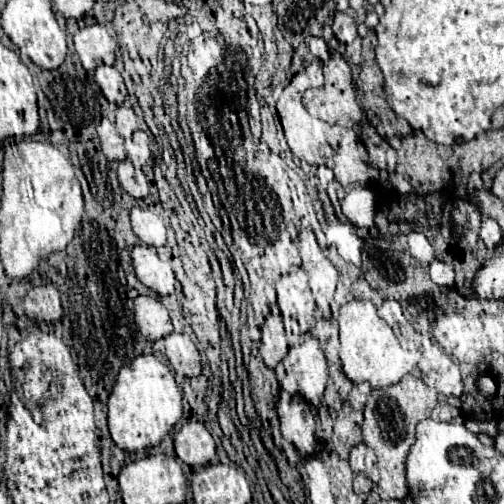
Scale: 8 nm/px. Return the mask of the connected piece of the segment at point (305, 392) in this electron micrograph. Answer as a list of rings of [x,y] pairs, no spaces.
[[[308,336],[302,344],[290,346],[282,362],[288,378],[282,388],[286,392],[290,388],[290,394],[300,394],[312,406],[318,406],[328,380],[328,364],[318,338]]]

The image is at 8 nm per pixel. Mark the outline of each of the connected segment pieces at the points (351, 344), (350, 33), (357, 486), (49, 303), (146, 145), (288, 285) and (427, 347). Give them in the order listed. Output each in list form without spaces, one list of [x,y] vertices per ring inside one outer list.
[[[352,300],[340,308],[340,362],[350,382],[368,382],[372,388],[398,384],[404,374],[418,364],[418,352],[400,346],[392,328],[376,314],[376,306],[366,300]]]
[[[336,12],[332,30],[334,30],[334,36],[338,38],[338,42],[340,42],[342,46],[352,44],[352,40],[358,36],[358,34],[356,34],[356,24],[354,24],[354,20],[352,20],[348,14],[344,14],[344,12]]]
[[[356,474],[356,478],[354,478],[354,492],[366,498],[366,494],[370,494],[370,490],[372,490],[372,480],[366,480],[364,474]]]
[[[34,286],[24,298],[24,312],[36,322],[58,322],[62,318],[60,292],[54,286]]]
[[[136,130],[134,136],[126,138],[124,144],[126,144],[126,158],[136,168],[140,168],[140,166],[144,166],[148,162],[148,158],[150,158],[150,138],[148,138],[146,132]]]
[[[298,268],[276,282],[278,292],[278,306],[284,316],[284,324],[298,326],[300,330],[310,330],[314,322],[316,302],[308,286],[308,274]]]
[[[426,342],[422,346],[422,358],[420,358],[420,372],[422,372],[422,380],[436,388],[438,392],[442,392],[444,396],[460,396],[462,394],[462,378],[458,376],[460,368],[458,364],[450,364],[450,360],[446,360],[446,356],[430,356],[430,352],[444,352],[442,346],[438,346],[436,342]]]

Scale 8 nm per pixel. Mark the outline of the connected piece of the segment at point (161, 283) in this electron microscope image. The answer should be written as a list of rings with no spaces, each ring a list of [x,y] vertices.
[[[136,244],[130,250],[130,258],[132,258],[132,266],[136,270],[136,276],[144,286],[152,288],[160,296],[174,292],[176,276],[172,272],[172,268],[158,258],[156,248]]]

